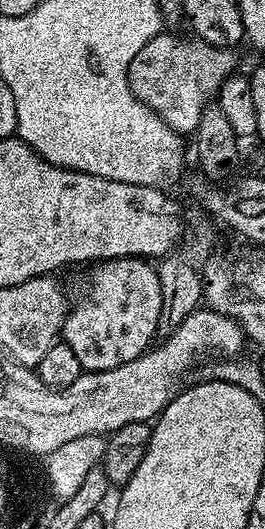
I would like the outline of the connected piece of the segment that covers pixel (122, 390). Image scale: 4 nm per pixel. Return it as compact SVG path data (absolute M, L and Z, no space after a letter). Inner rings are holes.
M200 309L185 317L179 328L162 342L148 350L145 357L117 365L117 369L83 372L79 376L77 389L91 389L91 393L99 393L99 407L105 411L105 419L99 427L112 427L116 431L121 429L121 425L145 423L152 417L158 417L177 394L179 374L198 355L238 356L245 344L245 336L236 319L219 311ZM127 375L131 375L131 383Z

